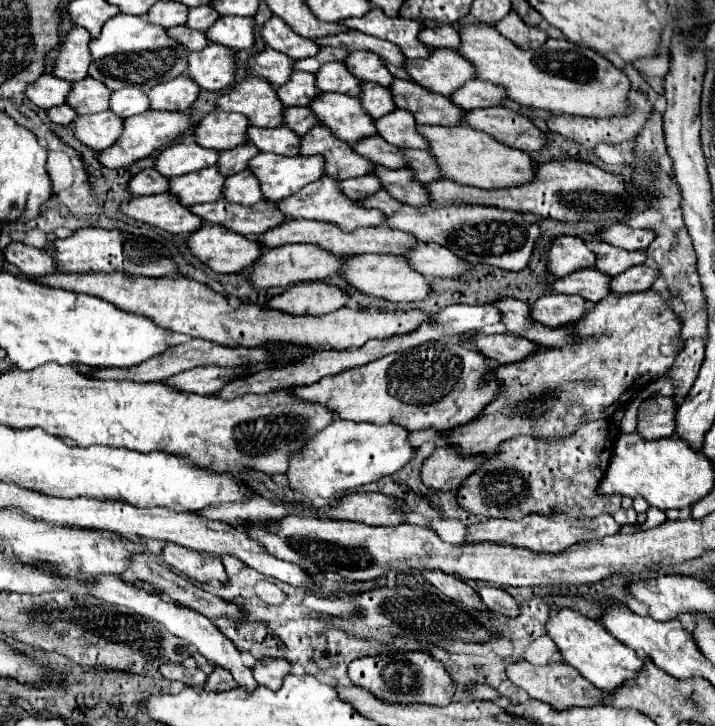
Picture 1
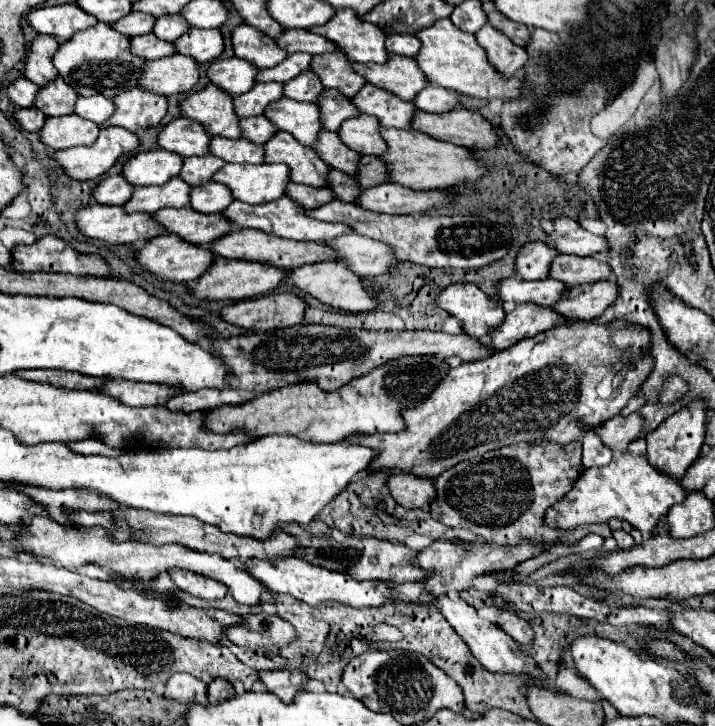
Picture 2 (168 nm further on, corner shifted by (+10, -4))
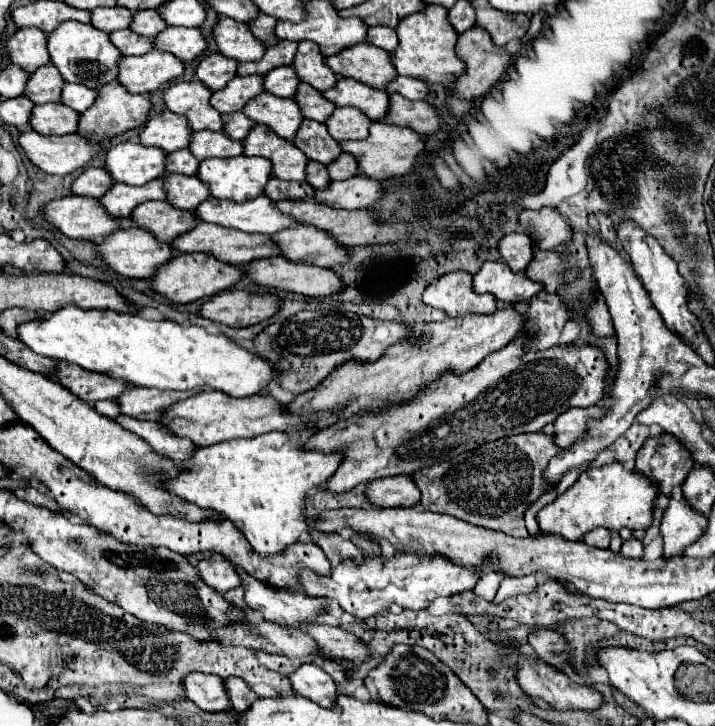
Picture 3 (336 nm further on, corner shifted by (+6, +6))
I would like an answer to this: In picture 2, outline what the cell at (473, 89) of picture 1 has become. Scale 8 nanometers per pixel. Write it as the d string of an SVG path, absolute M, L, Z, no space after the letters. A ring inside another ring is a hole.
M427 86L415 100L415 106L425 112L451 112L461 104L461 94L441 86Z

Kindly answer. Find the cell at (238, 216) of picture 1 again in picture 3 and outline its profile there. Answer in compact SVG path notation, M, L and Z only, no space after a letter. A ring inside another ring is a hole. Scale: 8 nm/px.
M153 200L139 204L133 210L131 222L137 228L151 232L159 242L171 242L171 238L175 238L177 234L189 232L197 224L197 218L193 218L193 212L181 212L167 206L167 202Z

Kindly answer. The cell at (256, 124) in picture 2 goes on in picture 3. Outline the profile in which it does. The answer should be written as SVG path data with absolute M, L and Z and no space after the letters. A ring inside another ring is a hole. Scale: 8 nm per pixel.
M243 112L223 116L223 132L235 140L243 140L245 132L249 132L251 128L253 128L253 122Z

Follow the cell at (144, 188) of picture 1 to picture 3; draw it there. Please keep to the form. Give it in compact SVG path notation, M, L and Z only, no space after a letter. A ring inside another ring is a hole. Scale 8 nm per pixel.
M85 168L79 178L73 180L71 194L99 198L101 194L105 194L105 190L109 190L111 184L113 182L109 182L109 174L105 174L103 168Z

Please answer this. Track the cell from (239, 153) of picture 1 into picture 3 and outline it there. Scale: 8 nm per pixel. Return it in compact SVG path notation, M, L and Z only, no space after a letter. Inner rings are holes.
M189 148L167 154L167 160L165 160L167 172L177 172L177 174L185 174L185 176L195 176L197 166L199 166L199 160L193 158L193 154L189 154Z

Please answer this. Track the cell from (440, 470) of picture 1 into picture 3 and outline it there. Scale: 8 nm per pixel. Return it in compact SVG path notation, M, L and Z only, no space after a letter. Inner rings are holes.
M391 476L371 480L367 484L365 496L375 508L399 508L415 506L421 494L417 494L417 488L413 486L409 476Z

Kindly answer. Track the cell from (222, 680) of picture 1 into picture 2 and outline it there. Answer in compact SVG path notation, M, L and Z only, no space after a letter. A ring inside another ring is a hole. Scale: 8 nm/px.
M213 678L209 682L209 692L207 692L207 700L209 704L215 704L217 700L225 700L229 696L235 696L235 690L233 686L229 684L229 680L223 680L223 678Z

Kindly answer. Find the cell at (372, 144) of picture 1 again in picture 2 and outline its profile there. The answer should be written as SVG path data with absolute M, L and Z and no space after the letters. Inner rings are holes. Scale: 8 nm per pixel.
M329 130L321 132L321 136L313 148L335 170L343 170L345 174L355 174L359 170L361 154L347 148L343 144L339 132L329 132Z

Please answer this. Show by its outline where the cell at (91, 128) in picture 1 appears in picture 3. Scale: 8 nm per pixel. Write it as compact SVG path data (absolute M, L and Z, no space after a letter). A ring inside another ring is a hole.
M41 104L33 106L29 124L33 130L37 130L43 136L51 134L71 134L77 130L77 118L79 114L75 110L69 110L65 104Z

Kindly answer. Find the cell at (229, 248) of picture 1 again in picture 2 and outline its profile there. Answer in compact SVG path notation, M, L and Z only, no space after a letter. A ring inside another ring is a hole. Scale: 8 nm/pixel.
M175 234L149 240L137 258L149 272L171 282L193 282L215 262L215 254L209 248L187 244Z

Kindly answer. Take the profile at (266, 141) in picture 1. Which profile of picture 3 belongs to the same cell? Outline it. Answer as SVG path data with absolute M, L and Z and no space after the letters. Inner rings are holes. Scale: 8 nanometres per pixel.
M193 132L189 140L189 150L195 158L229 158L241 154L241 140L231 140L223 132Z

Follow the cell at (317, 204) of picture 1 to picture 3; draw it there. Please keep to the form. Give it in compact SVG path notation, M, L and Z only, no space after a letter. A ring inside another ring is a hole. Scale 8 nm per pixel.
M267 196L253 198L249 202L221 202L217 198L203 200L193 214L201 222L211 222L225 228L237 228L247 234L275 234L285 226L295 226L285 214L273 210L273 202Z

